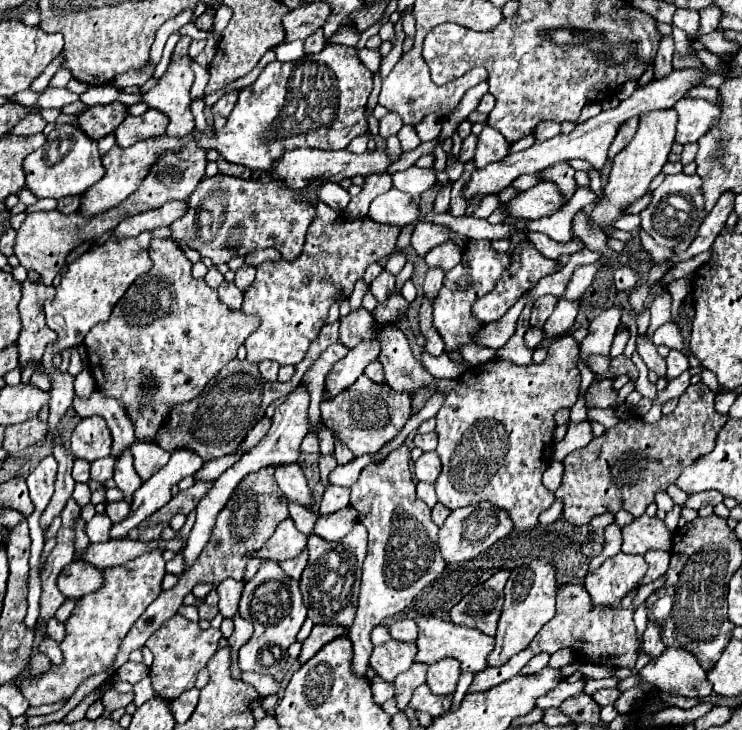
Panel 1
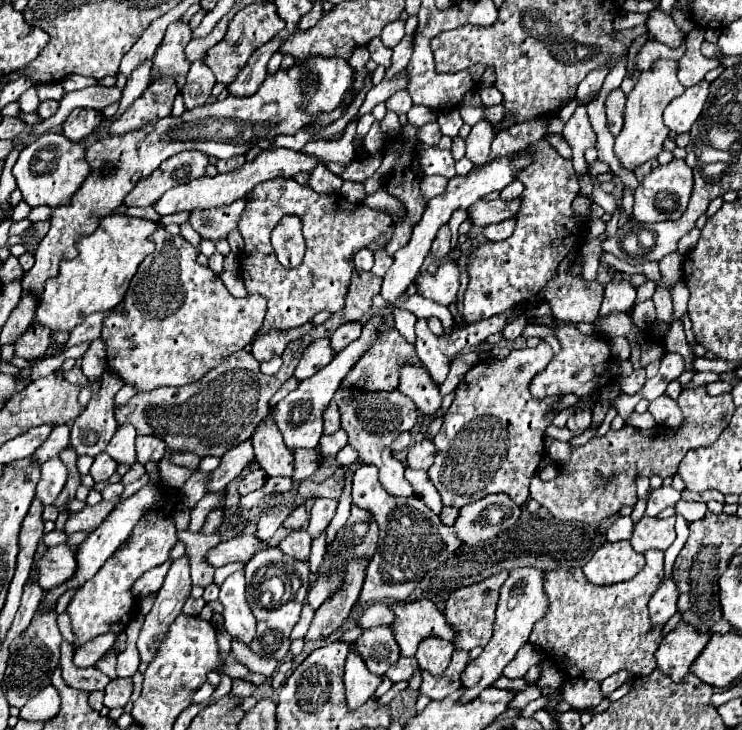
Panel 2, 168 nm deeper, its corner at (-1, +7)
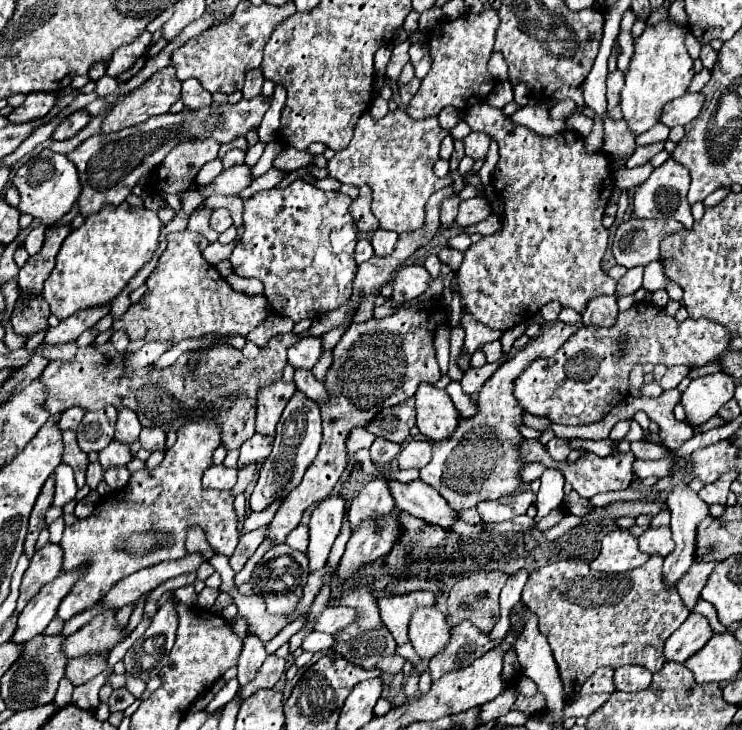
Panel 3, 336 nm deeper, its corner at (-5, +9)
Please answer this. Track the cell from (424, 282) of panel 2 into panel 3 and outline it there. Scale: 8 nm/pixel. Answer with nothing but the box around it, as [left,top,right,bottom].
[393,265,433,301]

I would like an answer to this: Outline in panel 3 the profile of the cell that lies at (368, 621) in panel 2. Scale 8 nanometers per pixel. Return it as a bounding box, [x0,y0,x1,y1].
[315,607,357,633]

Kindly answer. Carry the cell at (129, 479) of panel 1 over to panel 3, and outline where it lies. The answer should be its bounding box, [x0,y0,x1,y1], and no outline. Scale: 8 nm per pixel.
[115,409,143,445]

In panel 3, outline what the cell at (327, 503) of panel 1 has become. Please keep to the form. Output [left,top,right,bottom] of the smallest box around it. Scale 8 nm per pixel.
[309,497,345,569]

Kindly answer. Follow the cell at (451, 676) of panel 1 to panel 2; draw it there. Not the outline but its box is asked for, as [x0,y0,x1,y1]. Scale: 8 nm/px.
[415,637,453,673]

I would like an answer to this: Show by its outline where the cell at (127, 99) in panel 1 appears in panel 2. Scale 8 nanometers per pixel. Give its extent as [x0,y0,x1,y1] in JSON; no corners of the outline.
[35,82,66,102]

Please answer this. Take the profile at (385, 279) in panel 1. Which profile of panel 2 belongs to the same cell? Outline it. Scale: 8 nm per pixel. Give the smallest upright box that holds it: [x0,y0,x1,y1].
[371,247,393,277]

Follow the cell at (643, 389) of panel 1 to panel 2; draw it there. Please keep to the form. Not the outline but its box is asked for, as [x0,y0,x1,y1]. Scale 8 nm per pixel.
[649,395,685,429]

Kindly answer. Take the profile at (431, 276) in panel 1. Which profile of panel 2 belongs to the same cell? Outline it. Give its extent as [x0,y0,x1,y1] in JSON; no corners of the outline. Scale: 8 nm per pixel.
[431,225,451,259]

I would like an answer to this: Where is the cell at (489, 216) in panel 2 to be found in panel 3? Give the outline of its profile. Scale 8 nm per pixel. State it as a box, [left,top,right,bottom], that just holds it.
[457,197,491,227]

